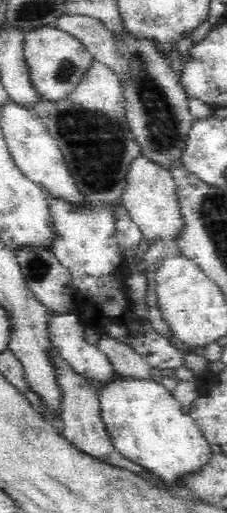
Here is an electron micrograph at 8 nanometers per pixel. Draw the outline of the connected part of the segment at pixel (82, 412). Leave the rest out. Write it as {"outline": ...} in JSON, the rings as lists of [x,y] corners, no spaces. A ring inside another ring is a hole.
{"outline":[[[49,332],[49,344],[47,347],[47,355],[49,355],[49,363],[53,365],[53,379],[57,383],[59,389],[59,418],[61,430],[64,437],[72,442],[79,450],[100,458],[101,460],[113,464],[113,466],[120,466],[127,468],[134,473],[145,477],[145,471],[141,467],[133,464],[133,461],[127,460],[117,452],[109,438],[106,424],[104,423],[101,411],[101,387],[93,384],[93,382],[82,377],[76,370],[63,358],[60,350],[53,345],[53,337]]]}

